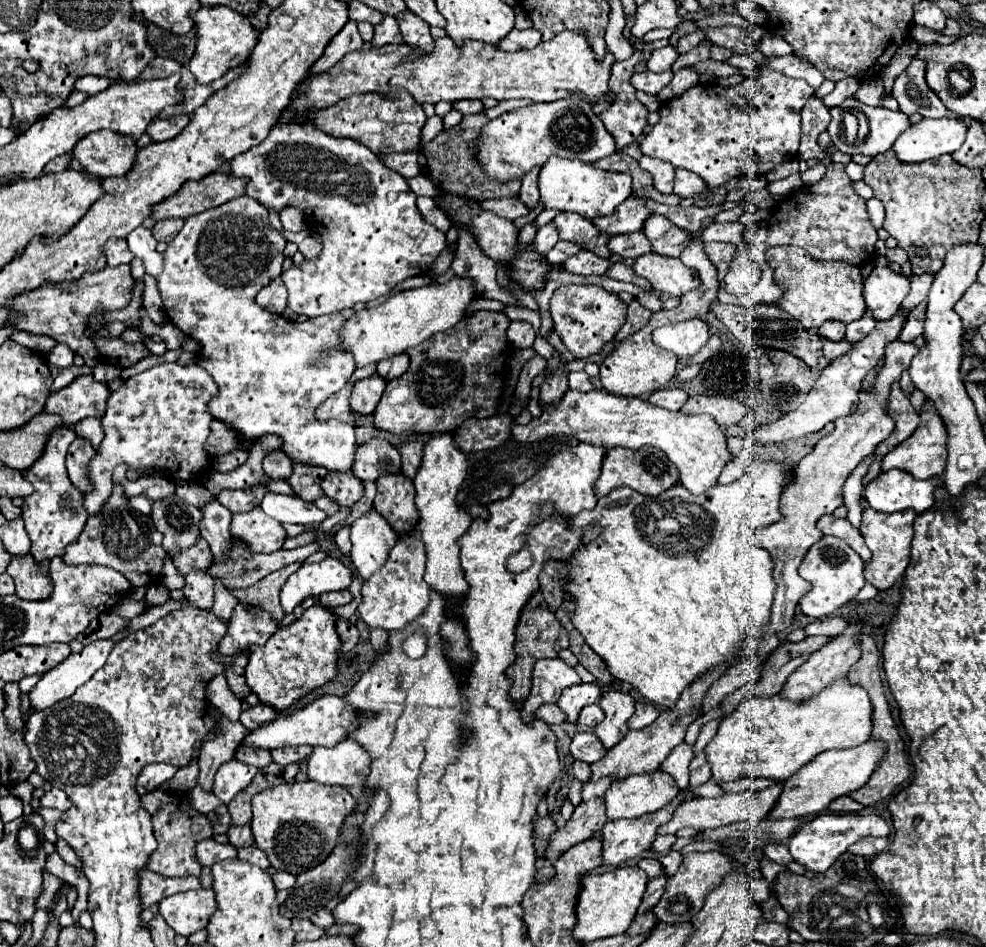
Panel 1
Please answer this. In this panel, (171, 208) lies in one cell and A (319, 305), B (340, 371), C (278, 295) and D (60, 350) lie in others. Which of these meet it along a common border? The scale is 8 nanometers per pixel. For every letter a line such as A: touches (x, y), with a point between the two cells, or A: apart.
A: touches (242, 176)
B: touches (214, 207)
C: apart
D: apart

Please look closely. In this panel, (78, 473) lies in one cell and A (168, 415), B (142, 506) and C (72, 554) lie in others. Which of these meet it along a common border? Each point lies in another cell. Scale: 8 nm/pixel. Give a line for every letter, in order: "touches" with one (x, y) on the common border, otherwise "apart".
A: touches (87, 474)
B: apart
C: apart

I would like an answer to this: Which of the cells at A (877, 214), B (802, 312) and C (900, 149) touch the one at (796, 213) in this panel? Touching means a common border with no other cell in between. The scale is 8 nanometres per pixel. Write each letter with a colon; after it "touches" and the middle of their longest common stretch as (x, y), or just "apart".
A: touches (869, 216)
B: touches (784, 290)
C: apart

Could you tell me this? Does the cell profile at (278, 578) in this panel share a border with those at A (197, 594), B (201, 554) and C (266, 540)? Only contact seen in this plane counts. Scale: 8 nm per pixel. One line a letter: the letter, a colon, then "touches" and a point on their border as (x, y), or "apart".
A: apart
B: apart
C: apart

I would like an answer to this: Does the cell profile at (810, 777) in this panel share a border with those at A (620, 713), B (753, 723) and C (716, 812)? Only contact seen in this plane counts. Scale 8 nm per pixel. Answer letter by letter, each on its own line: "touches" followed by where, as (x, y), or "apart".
A: apart
B: touches (825, 752)
C: touches (777, 801)

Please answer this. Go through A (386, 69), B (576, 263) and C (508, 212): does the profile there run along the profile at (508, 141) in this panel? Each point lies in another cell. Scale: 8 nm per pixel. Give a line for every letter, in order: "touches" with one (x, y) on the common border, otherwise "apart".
A: touches (566, 98)
B: apart
C: apart

